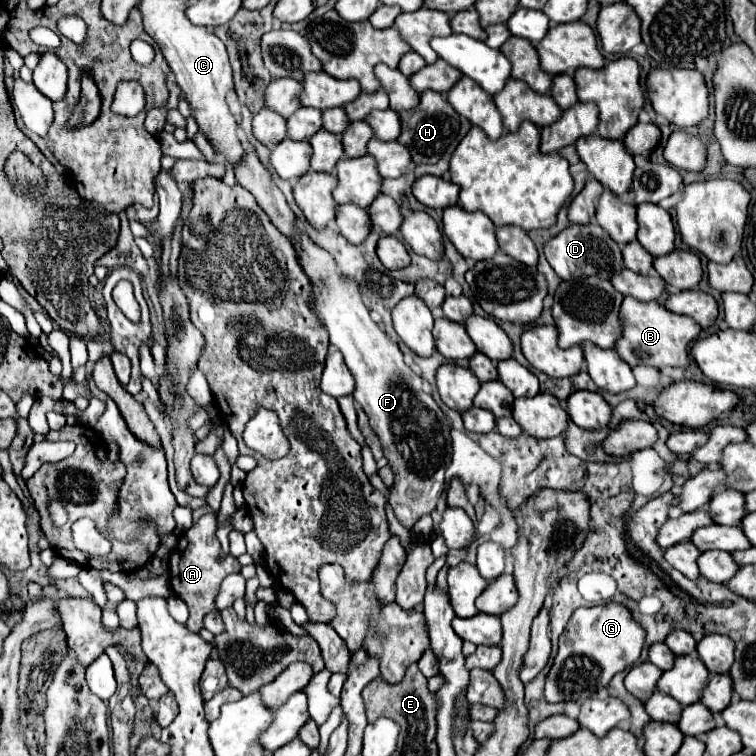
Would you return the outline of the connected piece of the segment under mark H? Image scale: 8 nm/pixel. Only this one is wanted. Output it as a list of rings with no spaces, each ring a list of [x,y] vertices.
[[[423,91],[421,101],[419,101],[419,105],[415,109],[397,111],[397,113],[399,113],[399,119],[401,119],[401,135],[399,135],[397,141],[403,147],[407,147],[413,163],[417,163],[417,165],[421,165],[421,163],[437,163],[441,159],[441,155],[445,153],[445,149],[457,139],[459,115],[447,103],[443,93]]]

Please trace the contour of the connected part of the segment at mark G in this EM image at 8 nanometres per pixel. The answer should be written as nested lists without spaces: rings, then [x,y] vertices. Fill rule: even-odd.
[[[605,603],[577,609],[559,637],[559,649],[545,683],[545,699],[549,703],[581,703],[593,697],[599,687],[609,685],[615,673],[629,669],[639,659],[643,643],[645,631],[633,621],[627,607],[619,603]]]

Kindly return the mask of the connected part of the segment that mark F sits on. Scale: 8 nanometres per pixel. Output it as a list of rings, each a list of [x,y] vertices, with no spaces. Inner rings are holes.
[[[299,233],[297,239],[293,241],[293,245],[295,245],[295,251],[297,251],[297,257],[299,257],[303,271],[307,273],[309,281],[313,281],[313,291],[315,291],[313,293],[313,307],[315,307],[321,323],[329,331],[331,343],[343,353],[345,363],[355,377],[353,397],[367,411],[369,425],[377,433],[381,447],[383,447],[383,453],[385,453],[389,467],[393,471],[395,479],[393,479],[389,493],[387,493],[387,503],[393,509],[399,523],[405,529],[411,529],[419,517],[435,511],[435,505],[437,505],[441,491],[445,487],[445,469],[451,463],[451,435],[449,435],[449,427],[445,425],[445,415],[439,409],[439,405],[435,403],[435,399],[431,395],[423,393],[421,377],[405,365],[403,353],[399,351],[399,347],[385,337],[385,331],[379,329],[377,323],[373,323],[373,319],[369,317],[369,309],[363,305],[363,301],[359,297],[357,283],[353,279],[341,281],[335,273],[333,257],[327,251],[323,251],[321,247],[317,247],[307,237],[307,233]]]

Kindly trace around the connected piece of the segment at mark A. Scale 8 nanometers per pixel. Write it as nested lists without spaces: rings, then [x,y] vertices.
[[[207,513],[203,515],[195,525],[191,525],[183,537],[187,541],[187,547],[185,549],[177,549],[171,553],[169,557],[169,583],[171,583],[171,589],[177,597],[181,597],[187,607],[189,607],[189,621],[187,621],[187,629],[197,633],[201,627],[203,627],[203,617],[215,609],[213,601],[215,601],[215,595],[217,595],[217,589],[219,589],[219,583],[231,575],[231,573],[237,573],[239,571],[239,561],[235,557],[225,557],[223,561],[219,559],[221,555],[221,545],[219,545],[219,539],[215,535],[215,529],[217,529],[217,517],[215,513]]]

